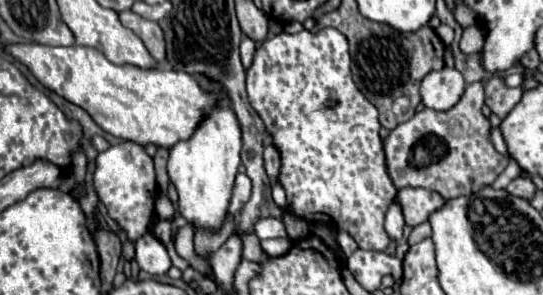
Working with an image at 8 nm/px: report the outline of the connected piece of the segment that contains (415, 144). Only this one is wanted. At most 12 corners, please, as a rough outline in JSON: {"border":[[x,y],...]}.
{"border":[[473,82],[383,146],[397,188],[471,196],[503,172]]}

